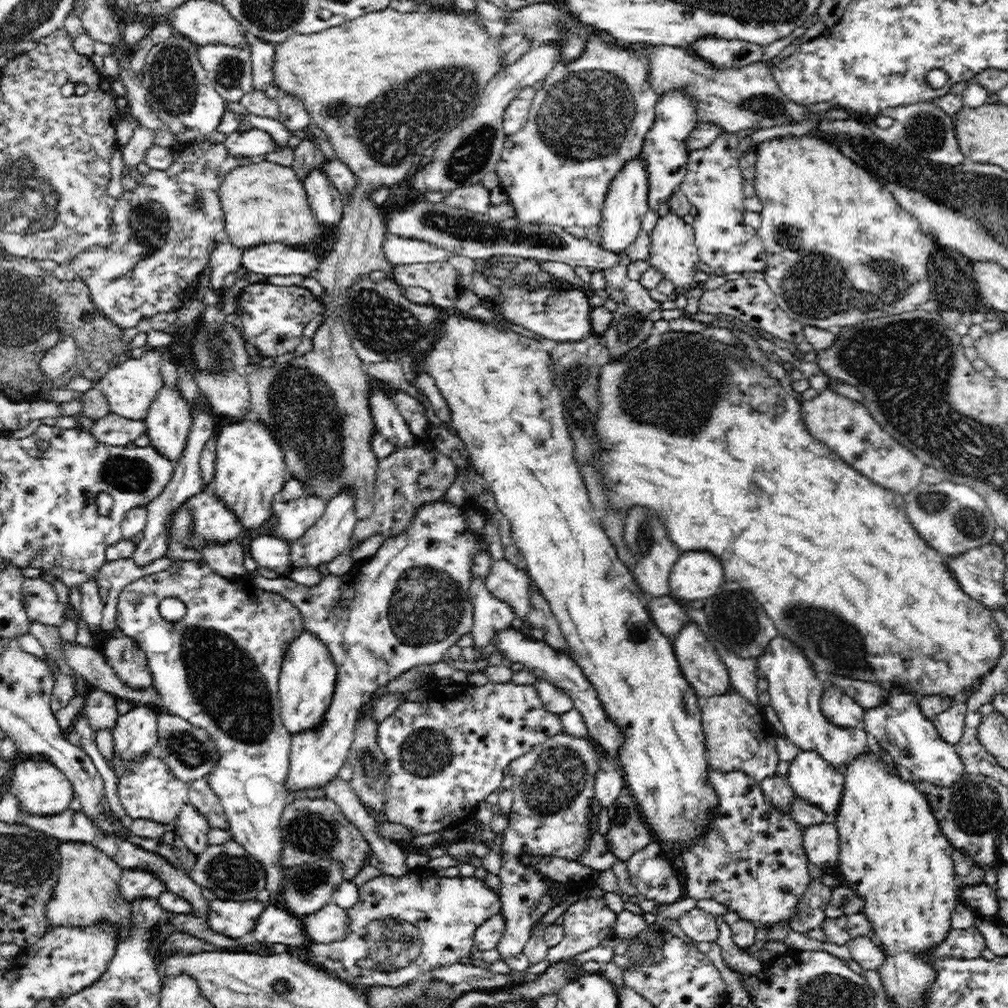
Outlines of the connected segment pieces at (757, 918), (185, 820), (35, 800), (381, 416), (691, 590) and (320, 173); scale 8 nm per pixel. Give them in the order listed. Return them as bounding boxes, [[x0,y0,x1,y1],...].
[[680,768,815,928],[176,802,210,855],[7,761,74,816],[368,388,420,448],[669,552,724,604],[303,168,344,228]]

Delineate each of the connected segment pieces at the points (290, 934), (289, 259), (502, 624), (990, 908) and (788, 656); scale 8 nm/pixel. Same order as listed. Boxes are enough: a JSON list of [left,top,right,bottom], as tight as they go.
[[252,905,310,950],[242,243,322,277],[470,552,516,648],[959,883,999,921],[756,634,874,771]]

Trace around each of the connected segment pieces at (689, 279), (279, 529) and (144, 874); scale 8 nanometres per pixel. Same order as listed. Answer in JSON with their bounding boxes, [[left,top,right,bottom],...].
[[650,213,699,297],[272,495,327,543],[118,870,166,904]]

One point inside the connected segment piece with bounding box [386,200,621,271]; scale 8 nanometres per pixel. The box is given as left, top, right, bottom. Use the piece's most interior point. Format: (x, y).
(476, 236)

